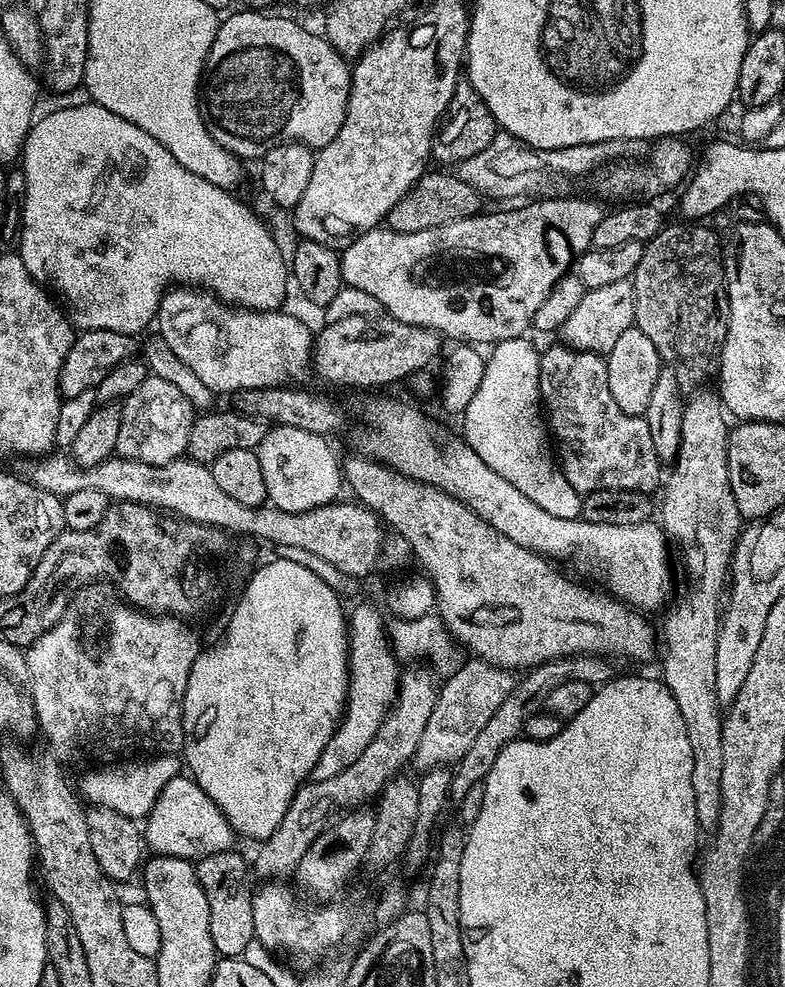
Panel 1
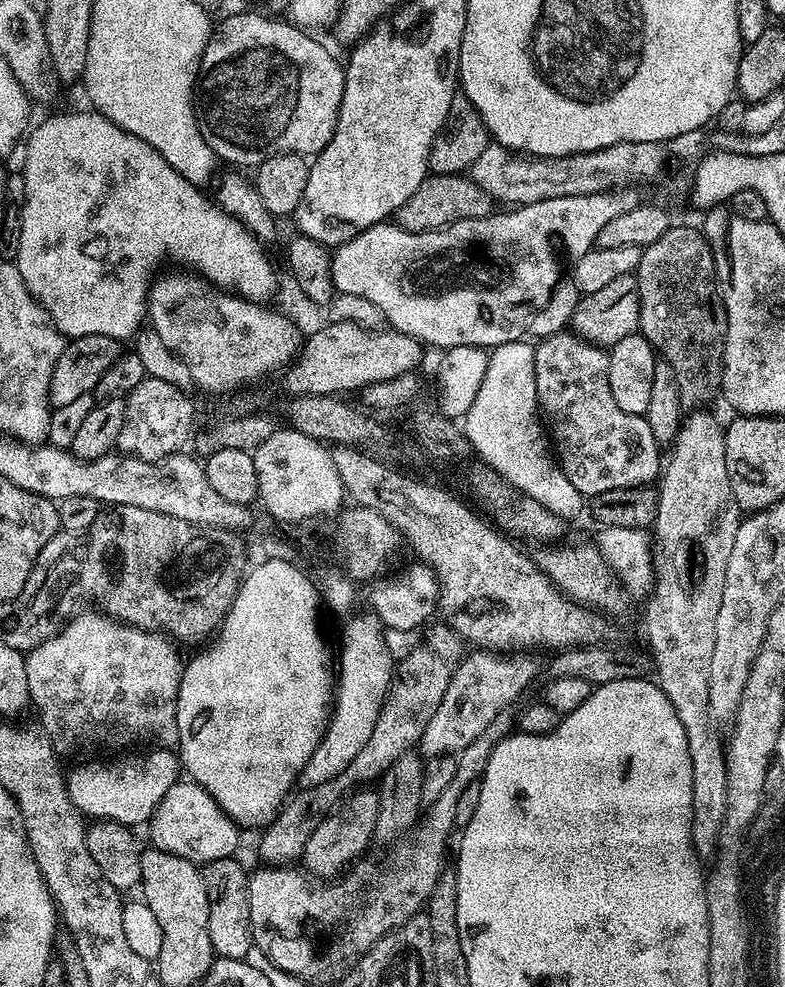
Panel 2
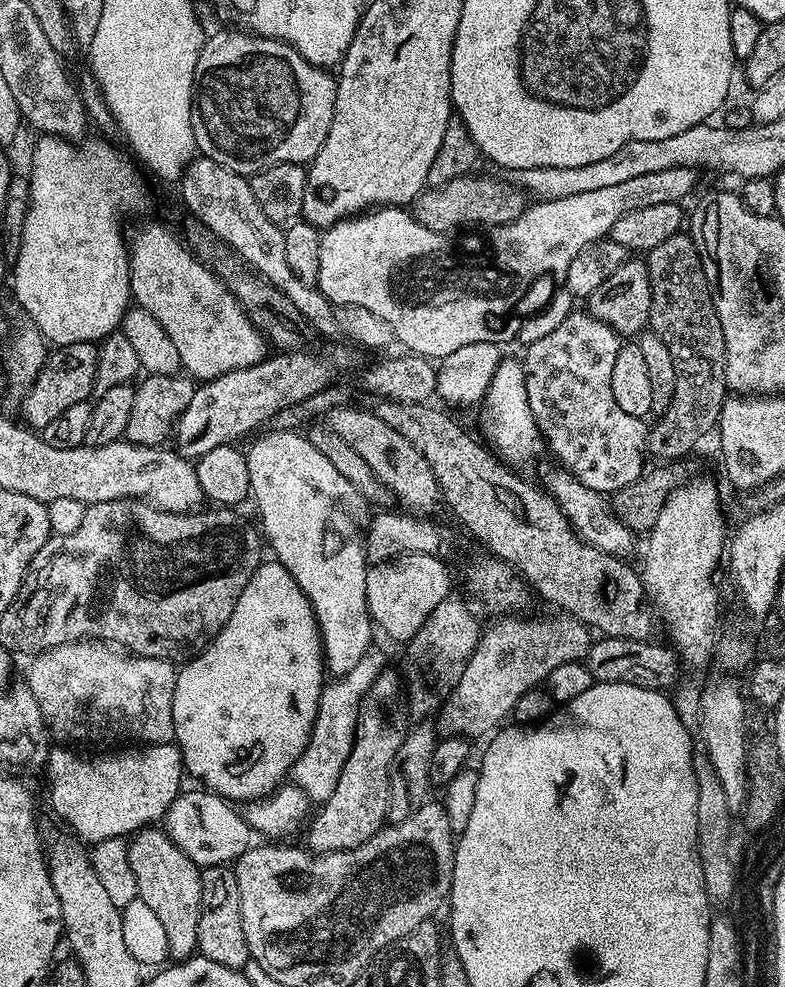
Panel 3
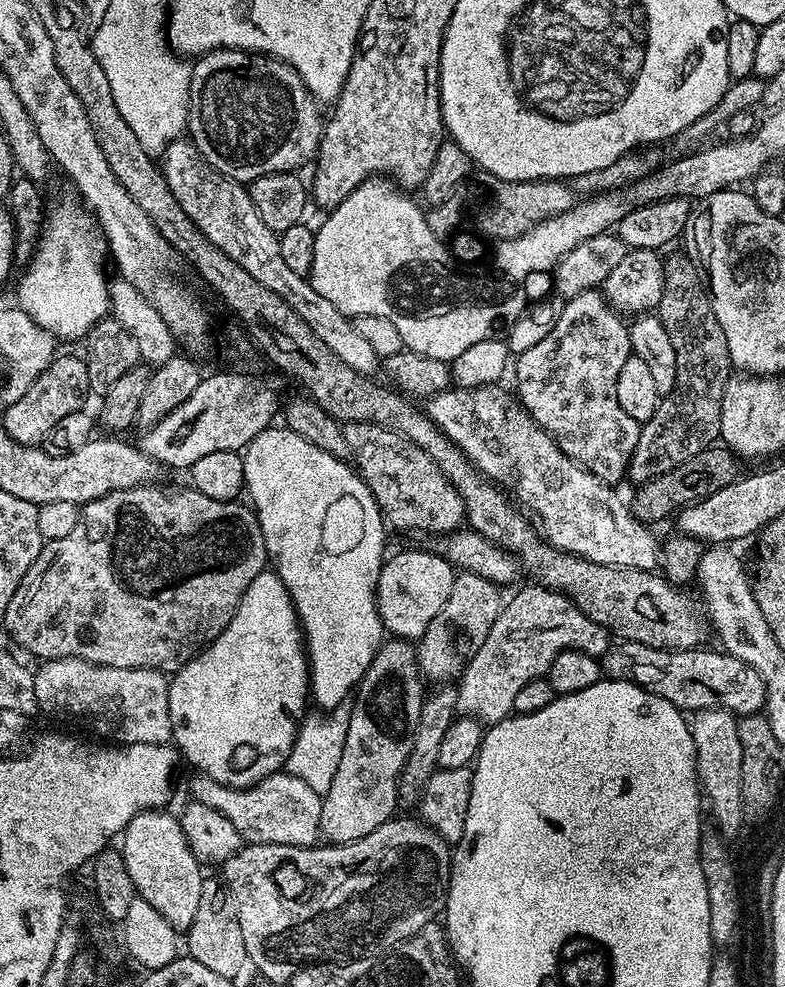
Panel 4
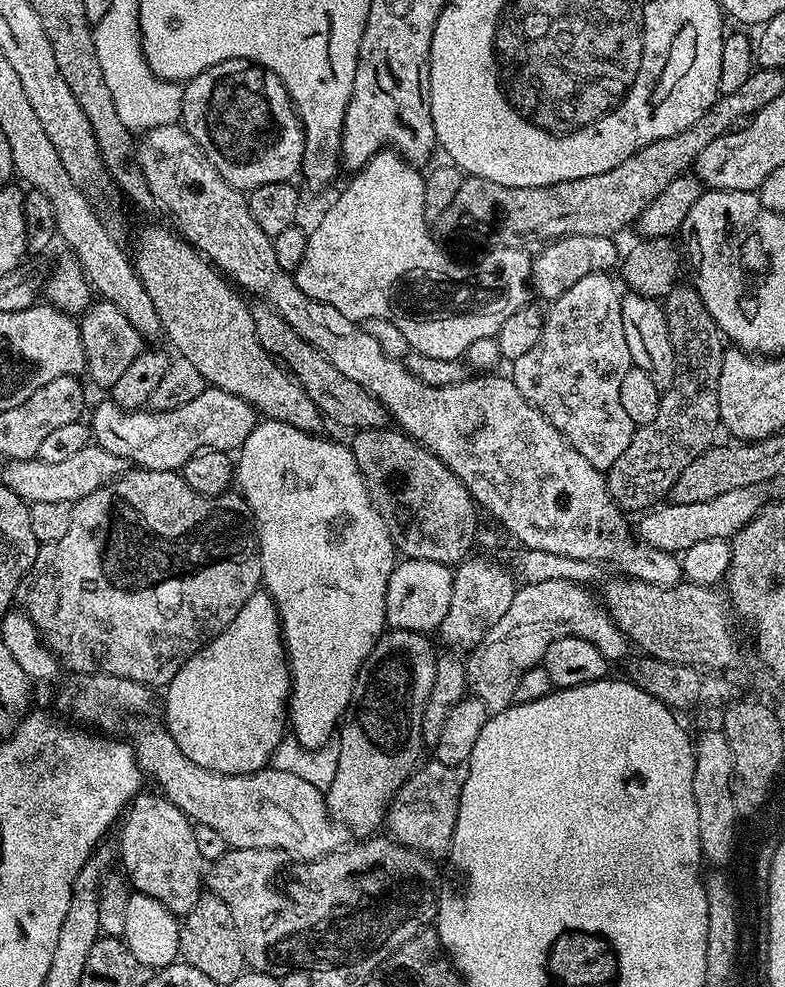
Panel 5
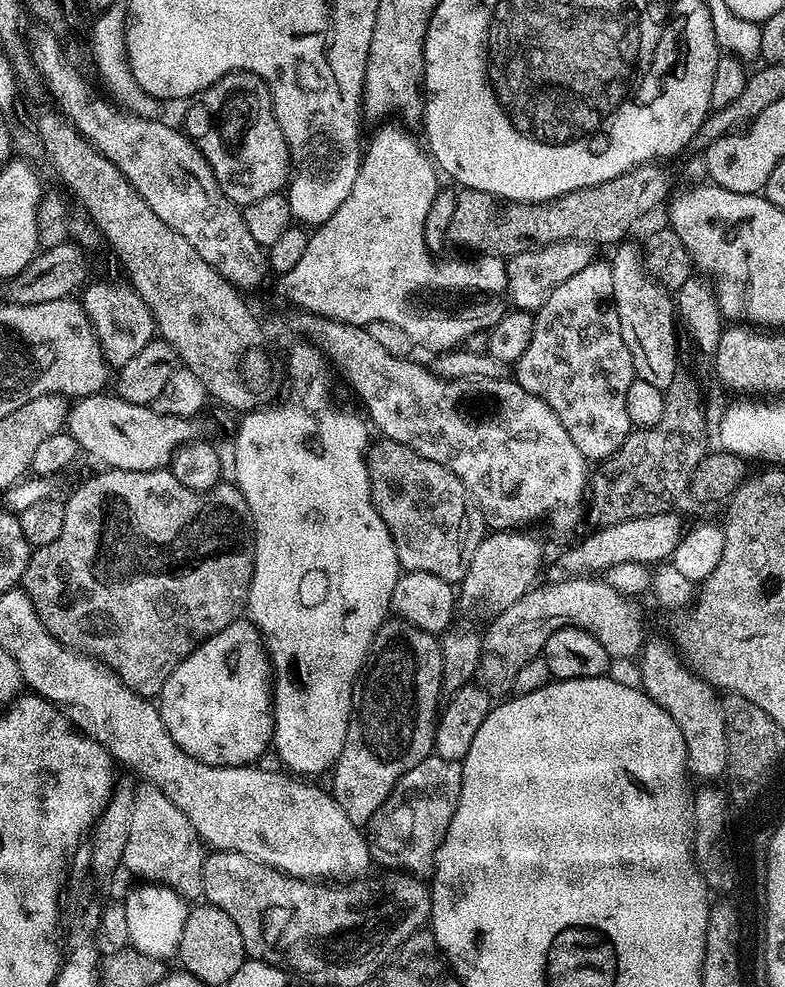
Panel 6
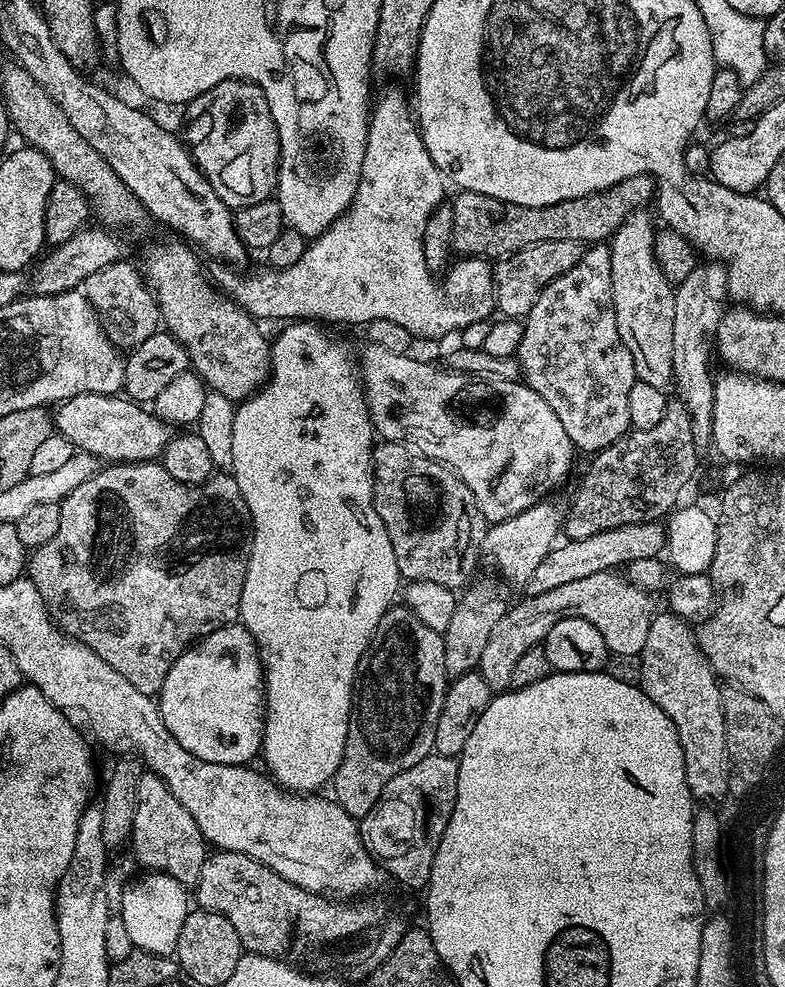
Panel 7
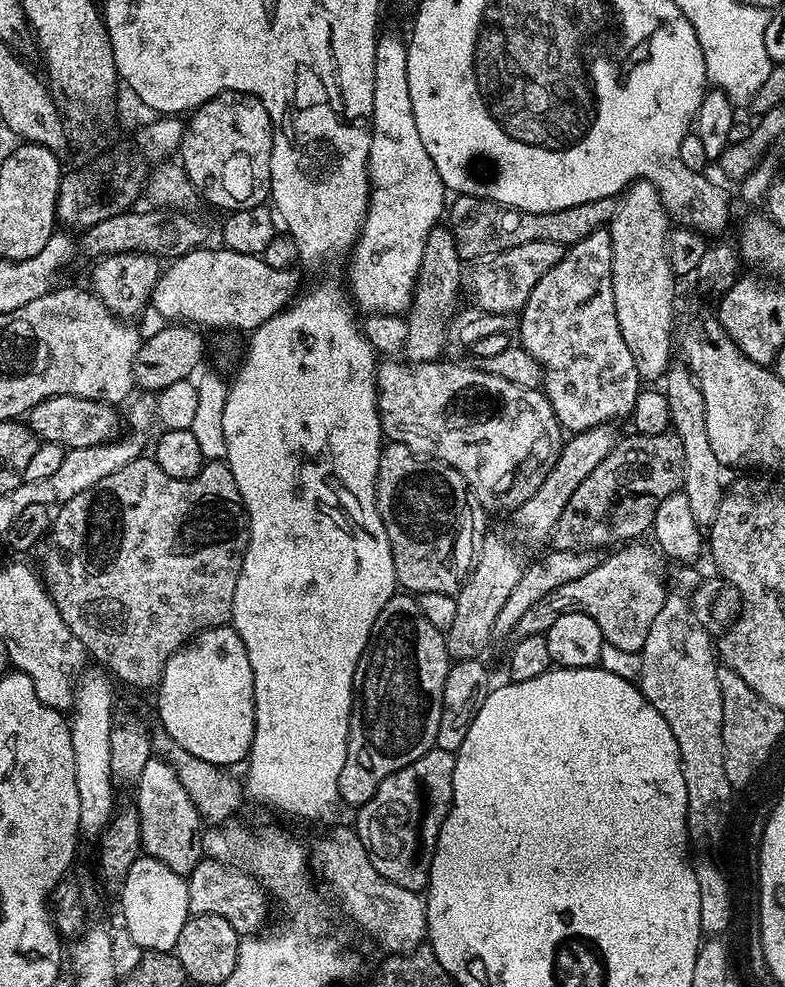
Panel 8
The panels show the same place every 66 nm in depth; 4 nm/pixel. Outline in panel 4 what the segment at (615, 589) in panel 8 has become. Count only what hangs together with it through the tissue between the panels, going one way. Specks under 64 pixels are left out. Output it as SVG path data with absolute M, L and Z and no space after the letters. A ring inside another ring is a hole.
M524 588L500 609L500 617L490 626L486 642L464 666L458 681L456 707L463 715L491 726L513 715L514 697L526 682L547 677L550 662L562 650L582 650L600 658L610 647L610 633L598 622L586 618L582 610L563 592L552 588Z

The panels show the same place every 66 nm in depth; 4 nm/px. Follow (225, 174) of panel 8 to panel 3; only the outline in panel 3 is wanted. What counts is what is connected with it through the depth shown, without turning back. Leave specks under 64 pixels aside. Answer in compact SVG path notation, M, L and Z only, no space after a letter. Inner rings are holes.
M243 30L216 32L205 39L192 83L192 125L199 155L251 178L275 164L307 165L322 150L334 118L336 76L311 64L296 48L275 36L256 36Z

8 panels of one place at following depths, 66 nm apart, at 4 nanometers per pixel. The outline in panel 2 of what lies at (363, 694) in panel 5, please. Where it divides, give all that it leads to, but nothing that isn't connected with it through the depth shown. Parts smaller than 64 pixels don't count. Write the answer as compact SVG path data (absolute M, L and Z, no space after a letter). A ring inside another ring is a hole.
M364 786L359 790L349 791L316 827L314 834L310 834L310 842L306 842L302 857L303 867L307 871L330 878L369 851L368 843L373 843L376 834L380 793L373 789L371 792L368 788L371 787Z

